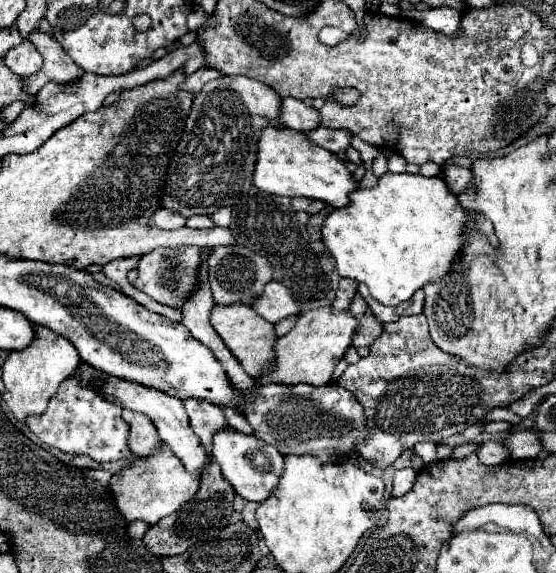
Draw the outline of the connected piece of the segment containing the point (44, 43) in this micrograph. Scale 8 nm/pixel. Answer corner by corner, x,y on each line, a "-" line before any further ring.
35,30
35,34
29,34
27,38
37,48
37,52
43,56
43,68
37,74
33,74
31,78
23,78
25,90
29,90
31,94
37,94
49,80
65,84
83,74
83,70
65,54
61,44
53,36
49,36
41,30

